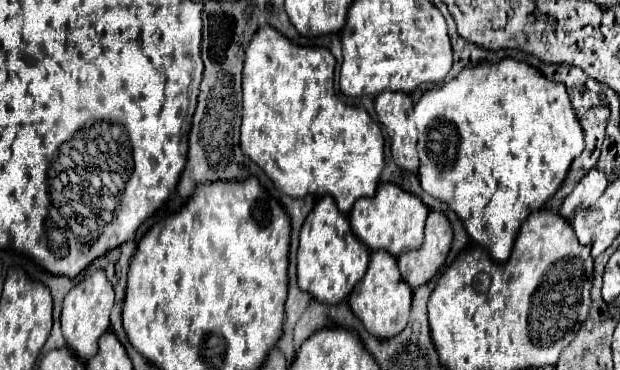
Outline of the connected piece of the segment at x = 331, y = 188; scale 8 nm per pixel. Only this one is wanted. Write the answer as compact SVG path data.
M262 26L256 36L252 38L252 42L246 48L246 56L244 56L244 96L242 96L242 128L240 128L240 148L242 152L254 160L266 174L268 178L274 182L274 186L294 198L302 198L306 194L316 194L316 196L332 196L336 198L336 204L340 208L340 212L350 212L350 208L354 206L354 202L358 198L366 198L366 196L374 196L376 188L378 188L378 178L380 172L384 168L384 136L380 126L370 118L370 114L362 108L354 108L344 104L336 92L334 92L334 56L330 54L328 48L306 48L290 42L282 32L278 32L272 26Z

